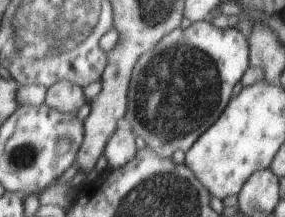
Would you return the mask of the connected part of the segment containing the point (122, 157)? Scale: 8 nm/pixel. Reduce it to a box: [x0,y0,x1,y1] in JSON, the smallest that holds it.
[104,120,137,169]

